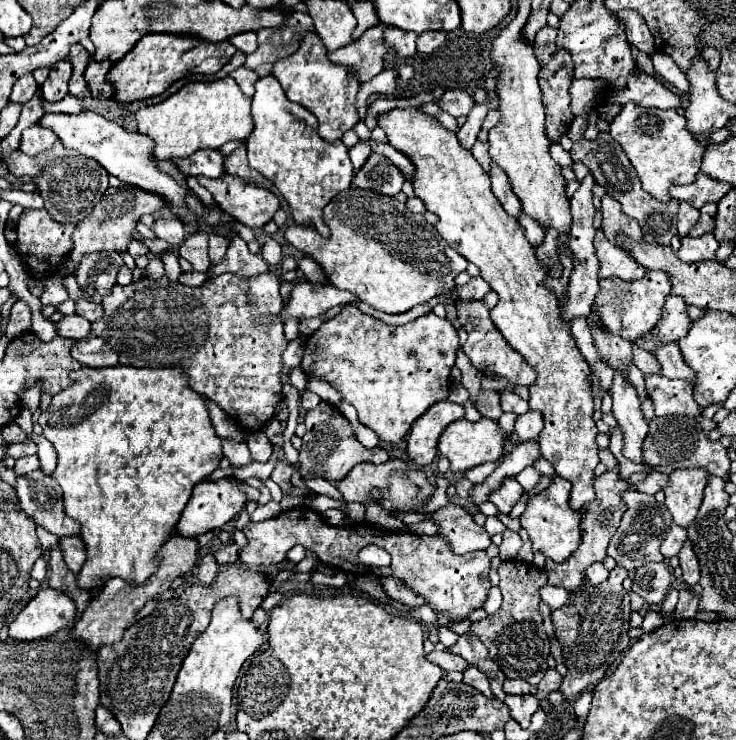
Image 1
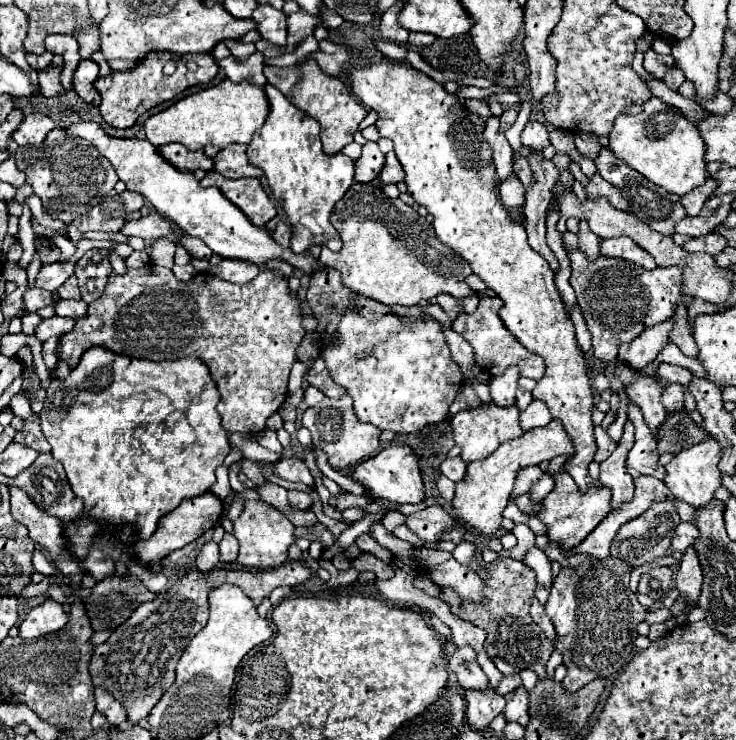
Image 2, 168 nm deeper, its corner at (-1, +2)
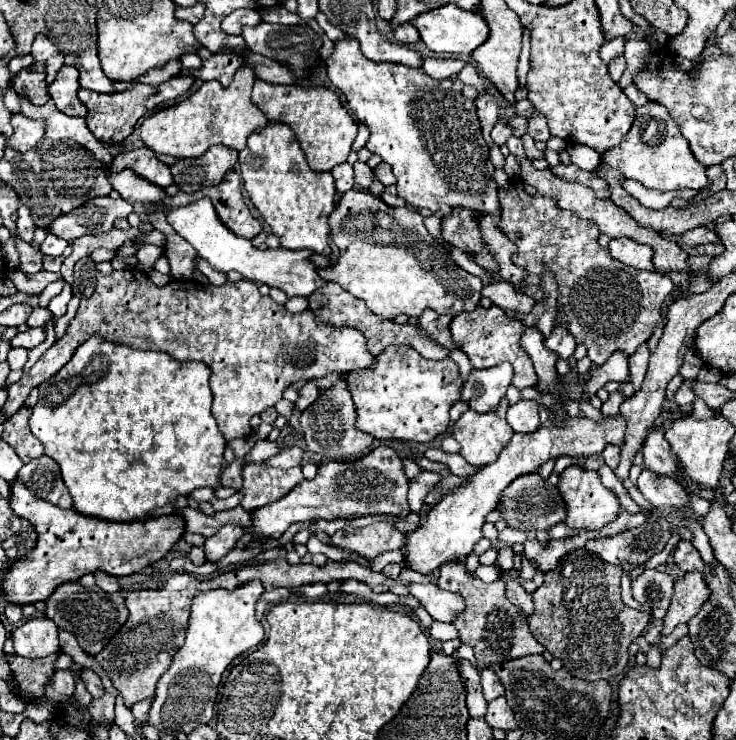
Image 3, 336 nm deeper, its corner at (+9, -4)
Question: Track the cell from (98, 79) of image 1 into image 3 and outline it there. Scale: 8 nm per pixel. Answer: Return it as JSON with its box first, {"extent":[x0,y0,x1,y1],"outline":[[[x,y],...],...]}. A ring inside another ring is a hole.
{"extent":[48,66,86,116],"outline":[[[62,66],[56,80],[48,86],[48,92],[50,92],[50,98],[56,102],[56,106],[64,114],[68,114],[68,116],[86,116],[86,106],[76,96],[78,88],[80,88],[78,70],[70,68],[70,66]]]}

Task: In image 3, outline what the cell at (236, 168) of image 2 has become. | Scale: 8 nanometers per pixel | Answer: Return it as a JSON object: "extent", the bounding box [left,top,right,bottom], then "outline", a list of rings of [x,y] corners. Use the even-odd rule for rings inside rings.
{"extent":[170,144,238,192],"outline":[[[222,144],[212,146],[198,158],[182,158],[170,166],[174,184],[182,192],[196,192],[200,186],[216,186],[238,162],[238,152]]]}

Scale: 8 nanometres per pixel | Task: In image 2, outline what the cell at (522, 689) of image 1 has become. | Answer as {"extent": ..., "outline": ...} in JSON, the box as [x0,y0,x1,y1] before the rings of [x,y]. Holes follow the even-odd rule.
{"extent":[496,674,522,696],"outline":[[[520,674],[504,676],[504,678],[502,678],[502,682],[500,682],[500,686],[496,688],[496,692],[504,696],[504,694],[508,694],[508,692],[512,692],[512,690],[520,688],[520,686],[522,686],[522,678],[520,678]]]}

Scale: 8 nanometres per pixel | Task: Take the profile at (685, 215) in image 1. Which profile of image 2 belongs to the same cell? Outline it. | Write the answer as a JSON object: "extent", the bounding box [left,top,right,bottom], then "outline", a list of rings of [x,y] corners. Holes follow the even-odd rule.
{"extent":[680,178,716,216],"outline":[[[708,178],[702,186],[696,186],[696,188],[690,190],[688,194],[684,194],[684,196],[680,198],[680,202],[682,202],[684,210],[686,210],[686,216],[696,216],[696,214],[700,214],[704,202],[710,198],[710,194],[712,194],[714,188],[716,188],[716,182],[712,182],[712,180]]]}

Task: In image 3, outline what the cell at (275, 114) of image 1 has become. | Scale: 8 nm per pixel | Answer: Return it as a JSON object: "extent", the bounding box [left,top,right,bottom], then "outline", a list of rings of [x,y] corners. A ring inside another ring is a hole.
{"extent":[240,124,334,256],"outline":[[[268,124],[260,134],[250,136],[248,146],[240,152],[240,172],[244,188],[252,204],[278,236],[282,248],[308,248],[316,254],[328,256],[328,216],[334,210],[334,178],[328,172],[314,172],[308,168],[306,156],[290,130],[284,124]]]}

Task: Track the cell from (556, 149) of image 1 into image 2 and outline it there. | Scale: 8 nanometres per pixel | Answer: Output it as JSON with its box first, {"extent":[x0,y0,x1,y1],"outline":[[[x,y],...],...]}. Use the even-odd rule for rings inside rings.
{"extent":[522,122,550,150],"outline":[[[528,122],[522,132],[522,144],[530,150],[544,150],[546,146],[550,146],[548,128],[540,122]]]}

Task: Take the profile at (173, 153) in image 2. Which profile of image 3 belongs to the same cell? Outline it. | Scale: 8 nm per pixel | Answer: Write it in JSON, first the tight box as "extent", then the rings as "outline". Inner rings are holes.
{"extent":[108,148,172,188],"outline":[[[138,148],[138,150],[132,150],[132,152],[124,152],[124,154],[118,154],[112,164],[108,166],[110,172],[120,172],[124,168],[130,168],[136,176],[148,180],[150,184],[154,186],[160,186],[160,188],[166,188],[172,184],[172,174],[170,174],[170,168],[166,164],[162,164],[156,154],[150,150],[150,148]]]}

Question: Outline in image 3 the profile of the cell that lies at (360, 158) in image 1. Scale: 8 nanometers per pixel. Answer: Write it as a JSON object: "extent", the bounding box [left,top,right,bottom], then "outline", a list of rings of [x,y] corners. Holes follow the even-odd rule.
{"extent":[354,162,372,188],"outline":[[[358,162],[354,166],[354,182],[368,188],[372,184],[372,168],[368,164],[364,164],[364,162]]]}

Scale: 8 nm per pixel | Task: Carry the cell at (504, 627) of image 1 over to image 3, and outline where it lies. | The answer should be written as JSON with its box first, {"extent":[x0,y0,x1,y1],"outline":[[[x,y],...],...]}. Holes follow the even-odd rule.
{"extent":[436,564,544,670],"outline":[[[446,564],[446,568],[442,568],[442,572],[438,574],[436,586],[442,590],[456,592],[466,600],[466,610],[452,624],[460,632],[460,640],[474,650],[476,668],[482,670],[494,662],[544,652],[542,644],[538,644],[536,638],[530,634],[530,630],[526,626],[526,618],[522,616],[520,608],[516,608],[504,596],[502,580],[484,584],[476,576],[468,576],[464,570],[464,564]]]}

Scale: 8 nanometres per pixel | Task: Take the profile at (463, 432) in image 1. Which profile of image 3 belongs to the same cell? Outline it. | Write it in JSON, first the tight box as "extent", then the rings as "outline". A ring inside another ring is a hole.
{"extent":[452,398,514,468],"outline":[[[502,398],[496,412],[478,414],[474,410],[468,410],[454,424],[452,434],[460,442],[460,454],[468,464],[478,468],[492,464],[508,446],[514,430],[506,422],[506,410],[508,400]]]}

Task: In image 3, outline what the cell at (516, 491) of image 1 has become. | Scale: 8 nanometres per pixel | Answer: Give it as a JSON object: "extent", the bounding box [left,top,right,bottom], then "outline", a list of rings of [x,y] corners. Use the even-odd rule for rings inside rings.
{"extent":[502,472,566,532],"outline":[[[530,472],[524,476],[518,476],[502,496],[508,500],[506,510],[502,510],[502,520],[506,522],[508,528],[522,530],[522,532],[536,532],[536,530],[548,530],[554,524],[560,524],[566,520],[566,504],[562,500],[562,494],[558,492],[556,486],[550,486],[540,478],[538,472]],[[532,502],[532,506],[530,506]]]}

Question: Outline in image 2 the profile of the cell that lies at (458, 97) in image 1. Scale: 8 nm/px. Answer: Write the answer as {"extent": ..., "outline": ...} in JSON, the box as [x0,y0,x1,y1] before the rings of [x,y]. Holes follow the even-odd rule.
{"extent":[482,92,520,106],"outline":[[[500,92],[500,94],[492,94],[492,96],[486,96],[482,98],[482,104],[492,104],[492,102],[498,102],[500,106],[511,106],[520,102],[519,97],[515,93]]]}

